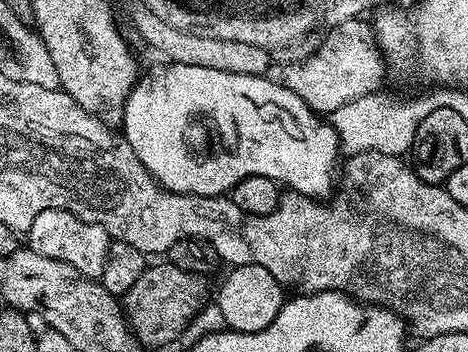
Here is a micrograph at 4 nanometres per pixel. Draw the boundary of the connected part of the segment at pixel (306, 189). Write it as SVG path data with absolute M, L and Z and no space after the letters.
M169 62L159 65L139 75L127 96L120 132L124 143L132 146L136 158L140 158L166 191L221 196L252 175L263 175L279 186L313 198L326 198L335 191L336 173L340 168L336 130L299 96L292 94L292 90L280 82L273 84L269 75L227 74L224 70L207 70L205 66Z

